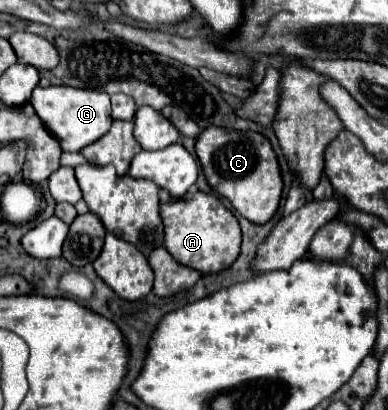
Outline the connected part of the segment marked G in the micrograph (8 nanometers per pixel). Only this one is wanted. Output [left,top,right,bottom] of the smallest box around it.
[30,86,112,152]

